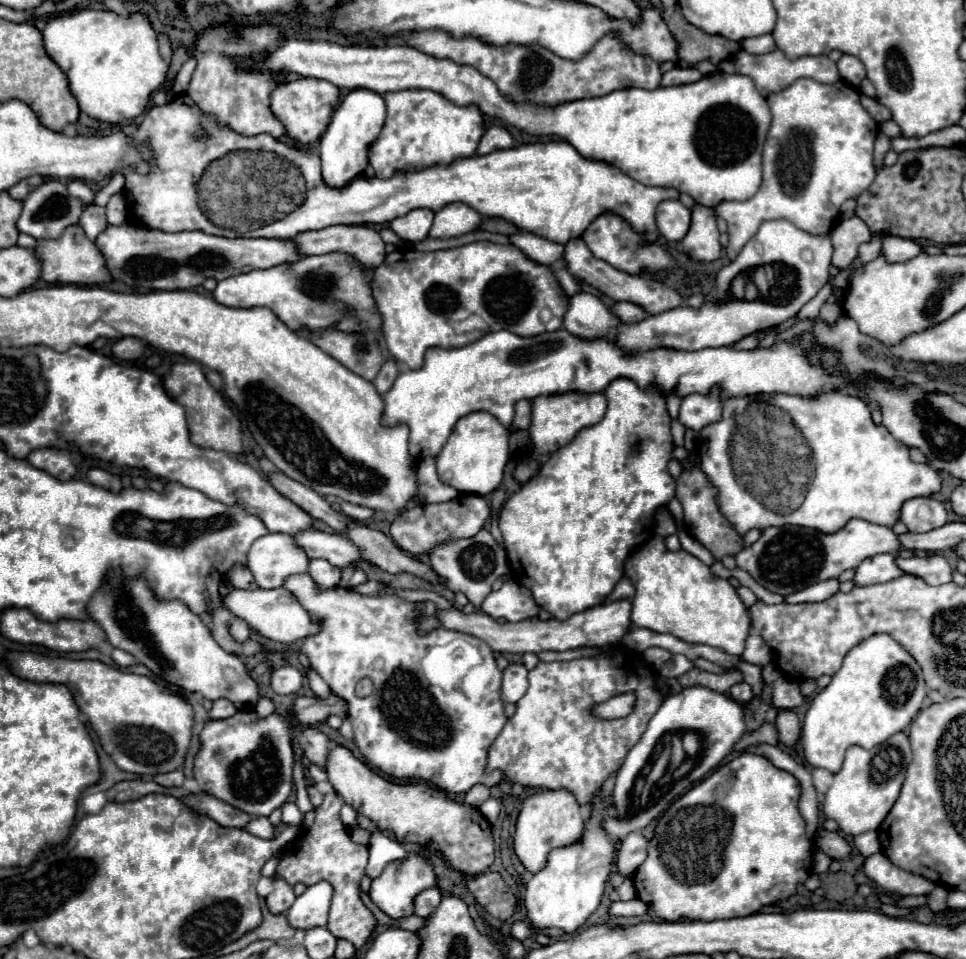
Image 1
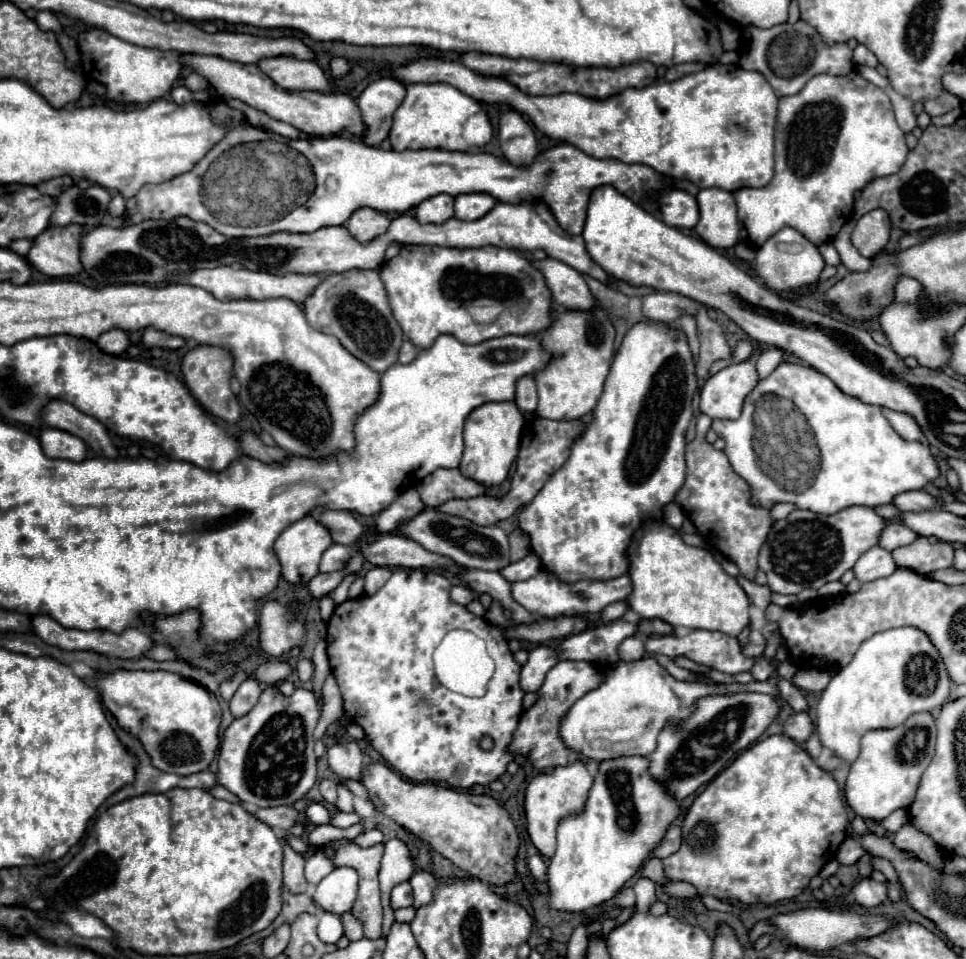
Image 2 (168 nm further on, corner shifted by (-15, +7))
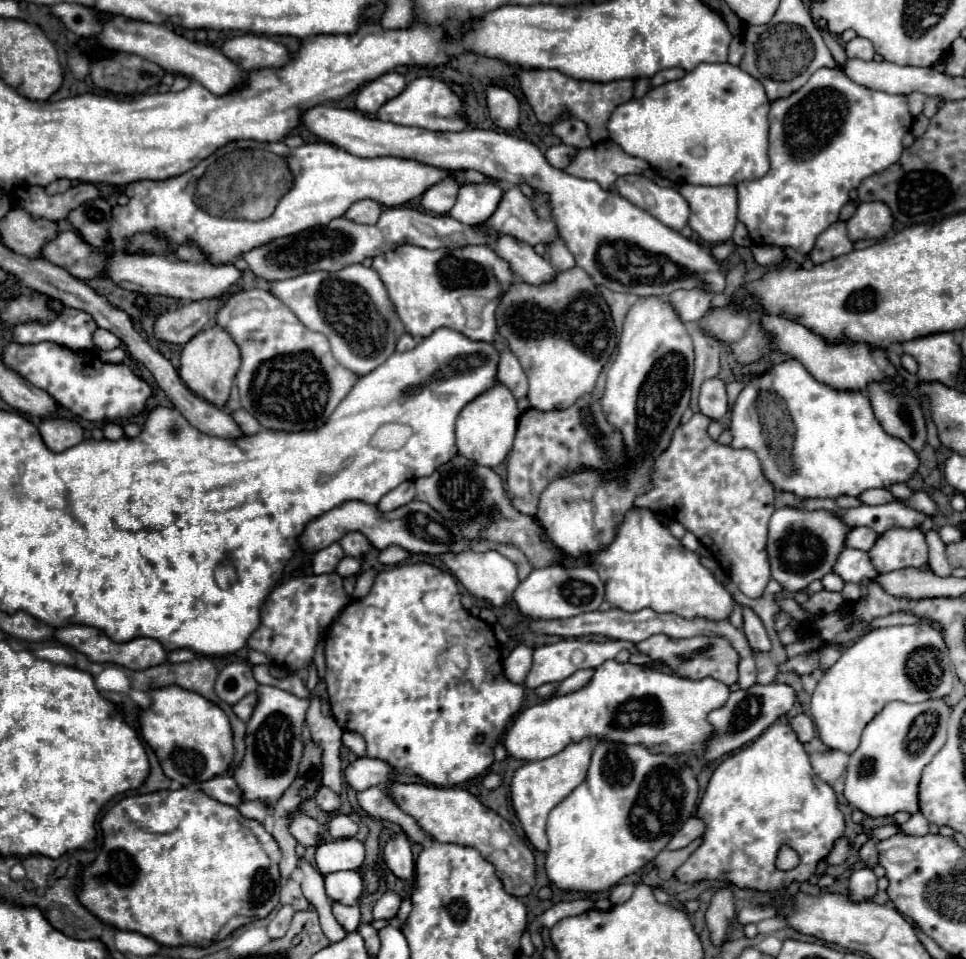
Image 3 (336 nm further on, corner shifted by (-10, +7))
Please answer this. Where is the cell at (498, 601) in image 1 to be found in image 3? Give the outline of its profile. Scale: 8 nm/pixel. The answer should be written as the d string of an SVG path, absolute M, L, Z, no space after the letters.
M550 565L542 569L532 569L530 575L516 587L514 601L518 609L532 619L566 619L596 611L604 601L604 593L604 583L592 567Z

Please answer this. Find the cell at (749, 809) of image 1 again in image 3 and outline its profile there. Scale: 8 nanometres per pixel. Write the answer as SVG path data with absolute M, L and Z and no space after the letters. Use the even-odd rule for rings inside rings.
M776 721L756 741L736 751L716 767L698 803L696 817L704 821L706 831L702 835L702 845L674 871L674 877L682 883L724 881L740 889L780 893L794 881L808 881L816 865L832 851L834 841L844 835L844 815L838 809L834 789L812 771L808 753L796 739L788 721ZM784 845L794 849L800 857L800 863L790 871L780 871L776 867L776 855Z

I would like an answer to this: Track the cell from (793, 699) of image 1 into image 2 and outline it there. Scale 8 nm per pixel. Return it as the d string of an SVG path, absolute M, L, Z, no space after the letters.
M643 657L639 661L617 661L607 673L603 683L585 693L575 701L563 715L559 725L559 737L563 745L577 751L589 759L603 761L627 755L651 755L657 745L659 731L667 725L679 725L691 715L695 701L707 695L731 695L739 692L759 692L779 697L775 683L752 681L741 683L699 683L699 681L679 681L667 673L653 657Z

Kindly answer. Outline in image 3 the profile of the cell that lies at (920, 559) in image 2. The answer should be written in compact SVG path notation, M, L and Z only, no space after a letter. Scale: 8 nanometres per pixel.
M888 529L868 551L878 573L928 565L928 543L920 529Z

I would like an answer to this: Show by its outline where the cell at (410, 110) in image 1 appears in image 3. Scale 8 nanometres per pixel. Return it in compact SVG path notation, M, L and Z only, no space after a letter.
M432 77L414 79L398 97L382 105L376 117L380 121L392 121L396 125L408 125L408 127L422 127L428 131L464 131L468 127L464 115L464 101L444 81Z

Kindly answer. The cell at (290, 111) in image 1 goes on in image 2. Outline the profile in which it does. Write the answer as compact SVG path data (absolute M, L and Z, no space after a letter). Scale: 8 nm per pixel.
M279 55L261 59L257 67L283 89L329 91L329 79L315 61L303 61L291 55Z

